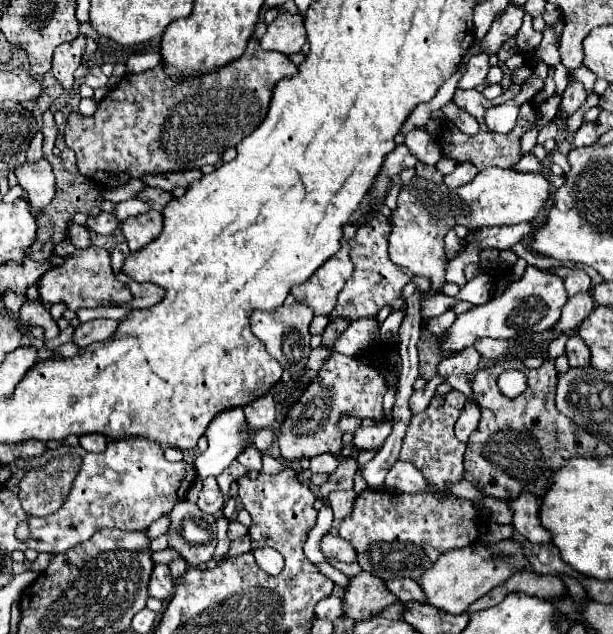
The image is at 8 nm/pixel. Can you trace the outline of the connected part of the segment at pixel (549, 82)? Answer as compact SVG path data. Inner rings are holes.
M549 67L547 79L545 79L544 81L543 90L533 98L533 101L536 101L533 102L535 106L539 107L543 103L541 102L542 100L549 99L549 97L551 97L551 95L553 95L553 93L555 92L556 87L553 77L554 77L554 68Z

